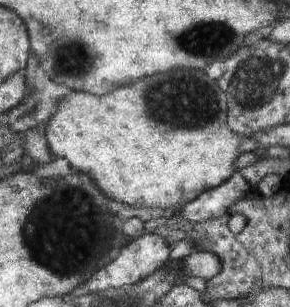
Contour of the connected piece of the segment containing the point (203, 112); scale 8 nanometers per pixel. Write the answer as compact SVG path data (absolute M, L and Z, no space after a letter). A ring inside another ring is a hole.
M175 70L175 74L155 74L155 78L143 78L143 82L135 82L135 86L121 86L115 90L115 94L107 96L95 96L93 94L83 94L83 92L73 92L71 96L64 96L57 101L57 105L51 110L50 122L47 125L49 130L50 152L56 157L64 158L69 161L73 170L77 172L91 172L95 176L95 182L99 182L99 187L109 198L131 205L132 207L159 207L160 209L180 209L188 202L206 190L214 189L233 176L233 164L241 155L239 144L242 138L227 126L226 114L229 108L229 100L222 87L218 85L215 79L212 79L205 72L199 70Z

